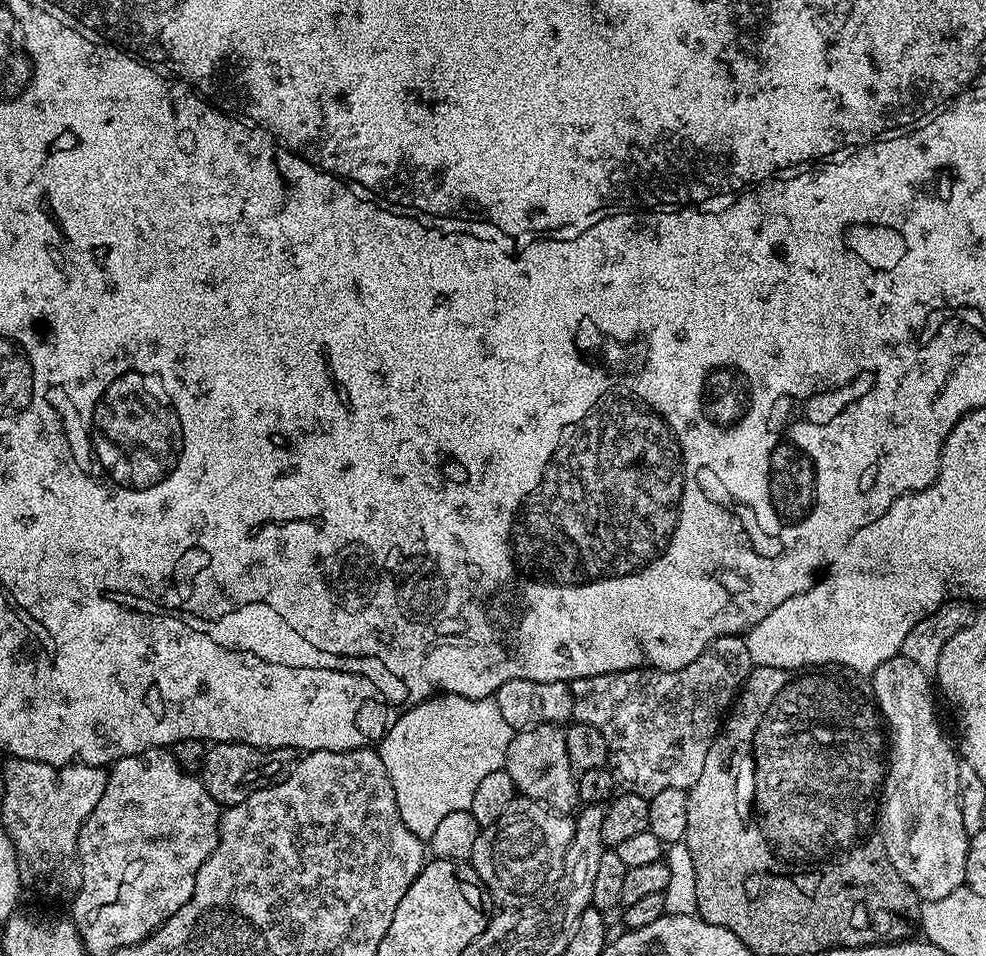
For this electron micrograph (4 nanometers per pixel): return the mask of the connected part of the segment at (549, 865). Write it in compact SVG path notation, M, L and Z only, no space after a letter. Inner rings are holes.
M517 798L510 806L506 806L506 814L502 814L498 822L480 829L478 842L474 842L474 854L470 863L478 878L488 887L488 893L492 895L493 901L500 903L501 900L504 903L501 905L516 910L527 905L524 904L527 900L542 895L544 884L561 883L568 862L568 848L575 833L576 825L571 815L553 812L536 800Z

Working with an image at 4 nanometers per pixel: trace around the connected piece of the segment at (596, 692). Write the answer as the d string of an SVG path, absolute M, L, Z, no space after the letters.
M743 635L719 636L706 651L694 658L694 662L673 668L676 676L656 676L659 668L627 668L624 672L571 681L574 698L572 720L594 726L604 735L611 767L627 791L650 798L661 790L687 790L702 775L702 766L706 763L706 754L712 741L716 739L726 713L744 687L744 681L753 667L748 641Z

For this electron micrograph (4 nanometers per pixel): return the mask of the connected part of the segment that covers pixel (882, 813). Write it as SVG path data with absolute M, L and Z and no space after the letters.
M902 655L895 656L886 662L882 662L882 666L878 666L870 673L870 695L872 699L876 701L876 707L882 717L883 723L886 725L887 735L890 737L890 751L886 756L886 771L884 773L882 795L878 800L878 838L884 843L884 849L890 858L890 862L894 866L894 870L912 887L912 889L914 889L914 891L916 891L921 901L944 898L946 894L952 894L954 890L965 887L966 854L968 853L968 838L970 835L966 830L966 826L962 826L960 802L956 798L958 794L958 756L957 753L956 756L952 753L952 748L948 745L947 738L940 733L939 722L932 720L932 704L928 701L927 694L924 693L924 687L928 684L927 679L929 680L929 677L926 675L923 668L914 666L914 662L910 662L910 658L906 658Z

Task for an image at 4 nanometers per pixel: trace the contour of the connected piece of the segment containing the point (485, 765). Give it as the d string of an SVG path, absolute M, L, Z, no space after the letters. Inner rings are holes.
M437 694L402 714L378 742L382 766L386 766L386 774L394 786L394 798L398 802L402 822L406 822L408 829L419 840L427 842L446 814L469 811L474 802L474 790L478 790L482 778L503 768L513 735L514 729L506 718L502 718L502 710L498 710L492 698L475 700L465 696Z

